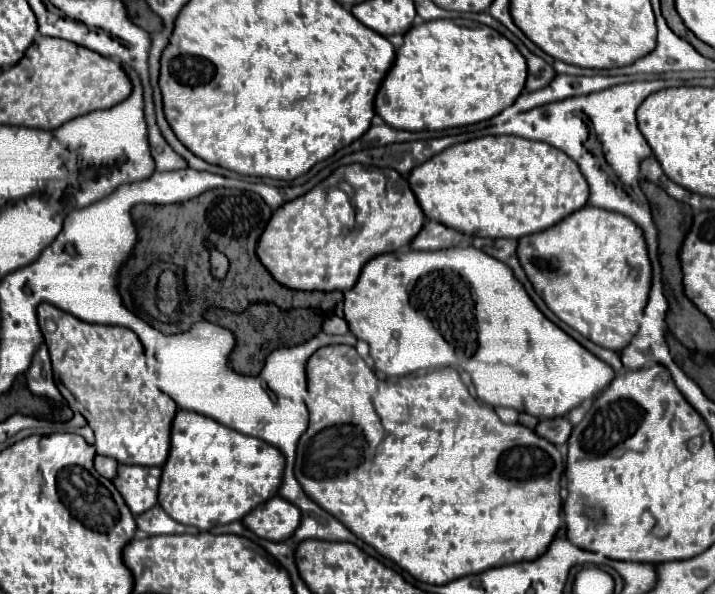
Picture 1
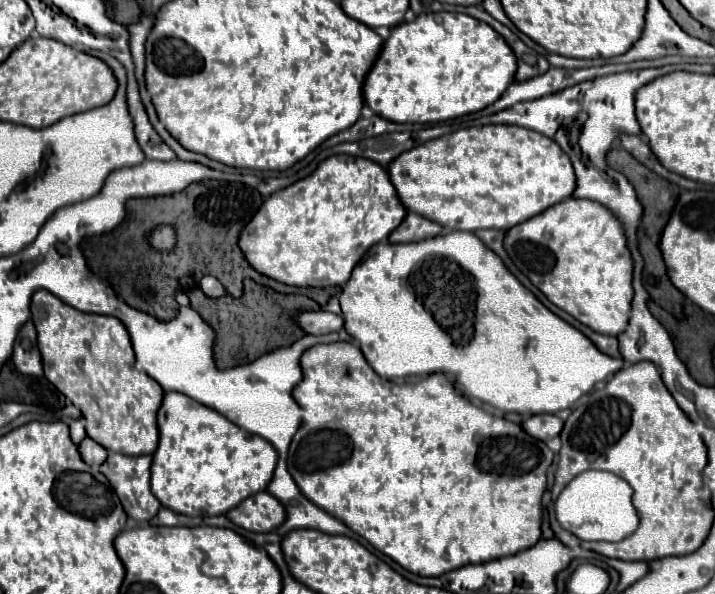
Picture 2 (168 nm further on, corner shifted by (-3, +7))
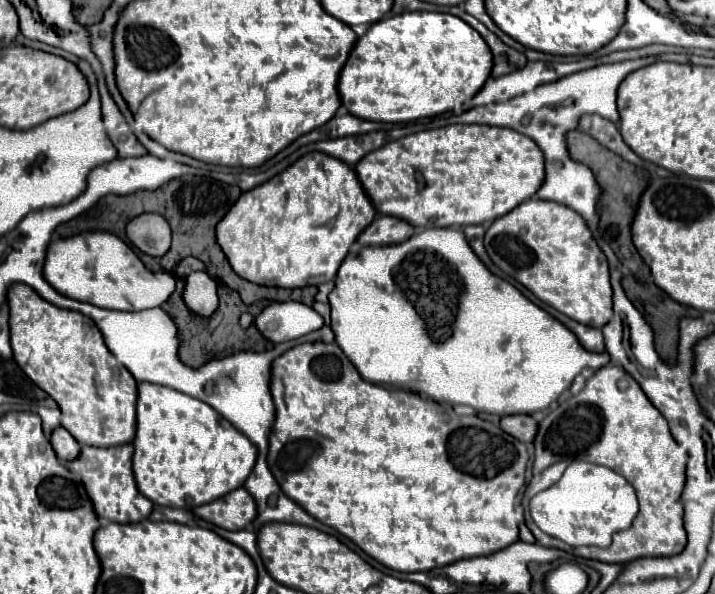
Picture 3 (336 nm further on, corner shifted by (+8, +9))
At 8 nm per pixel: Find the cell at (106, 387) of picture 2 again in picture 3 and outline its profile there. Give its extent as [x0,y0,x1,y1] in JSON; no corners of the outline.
[7,283,137,447]

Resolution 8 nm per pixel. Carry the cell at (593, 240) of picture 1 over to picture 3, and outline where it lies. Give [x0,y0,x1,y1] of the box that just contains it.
[485,197,611,327]

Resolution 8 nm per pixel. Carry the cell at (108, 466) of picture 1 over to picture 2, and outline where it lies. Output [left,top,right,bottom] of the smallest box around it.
[78,437,108,467]

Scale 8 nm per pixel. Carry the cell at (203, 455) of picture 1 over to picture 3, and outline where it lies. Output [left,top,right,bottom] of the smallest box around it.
[133,383,257,509]

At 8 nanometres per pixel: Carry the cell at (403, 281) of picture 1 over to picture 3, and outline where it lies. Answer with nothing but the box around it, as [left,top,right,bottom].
[329,229,609,415]

